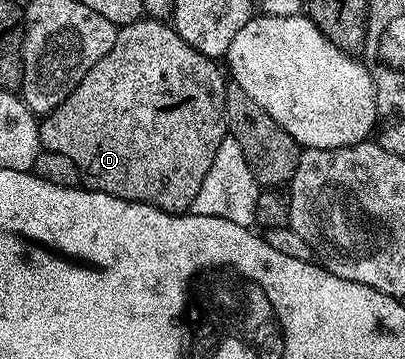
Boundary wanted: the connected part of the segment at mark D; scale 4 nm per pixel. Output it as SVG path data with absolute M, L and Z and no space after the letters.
M140 19L116 32L109 52L77 83L77 87L51 113L39 121L39 143L77 163L80 178L99 193L157 207L166 213L190 210L227 126L225 73L210 57L201 55L166 20Z

